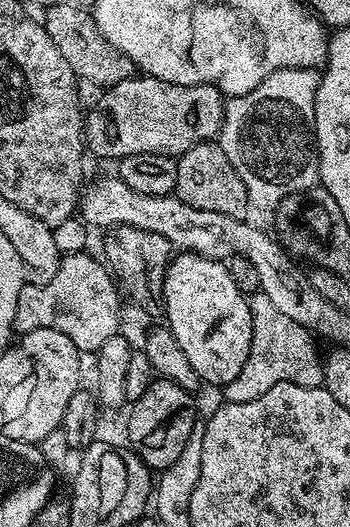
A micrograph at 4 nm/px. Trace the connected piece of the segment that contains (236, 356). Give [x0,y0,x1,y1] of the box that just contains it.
[162,251,252,385]

